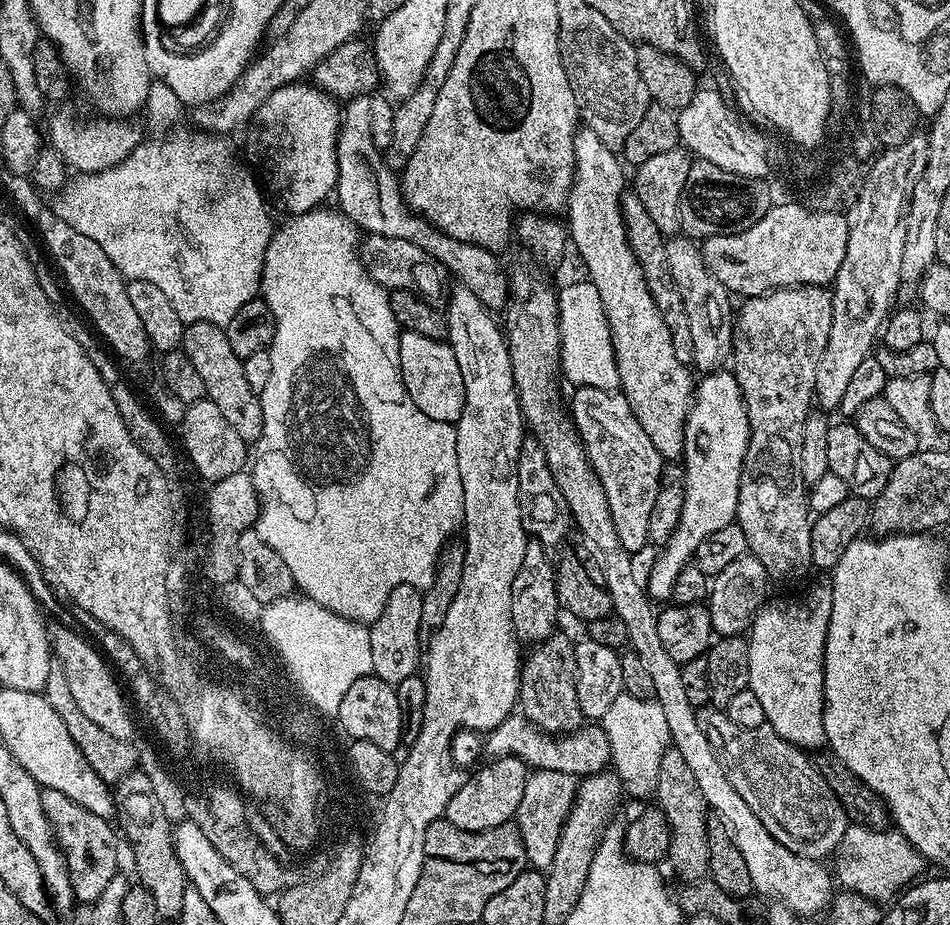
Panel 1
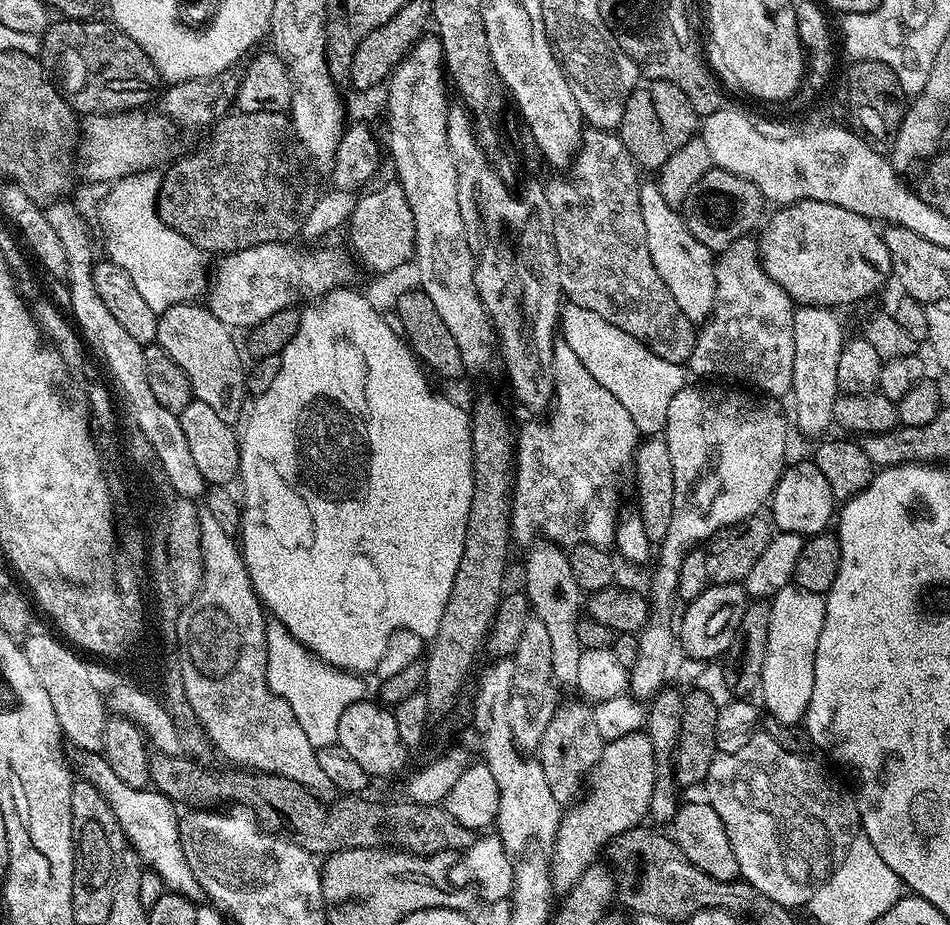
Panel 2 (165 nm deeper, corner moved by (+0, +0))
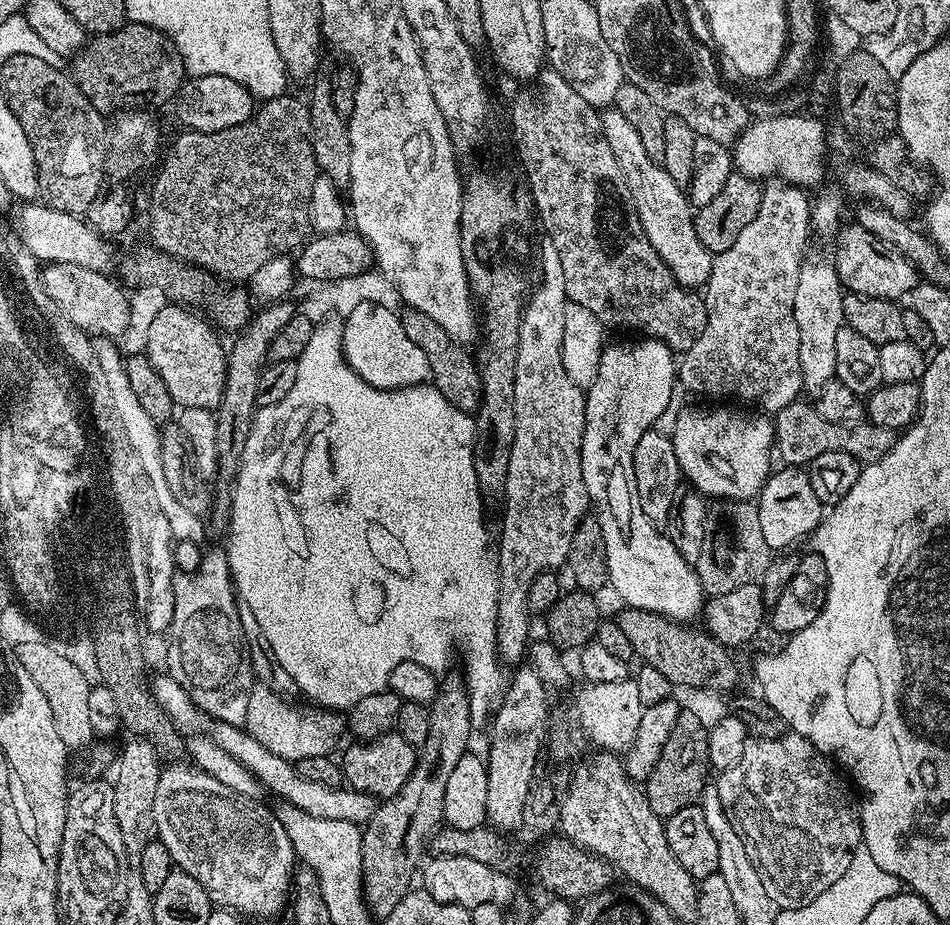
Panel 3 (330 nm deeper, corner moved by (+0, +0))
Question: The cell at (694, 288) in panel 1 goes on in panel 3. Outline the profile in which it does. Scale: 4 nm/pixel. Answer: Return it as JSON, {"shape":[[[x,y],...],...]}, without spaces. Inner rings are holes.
{"shape":[[[609,106],[600,112],[600,125],[604,131],[606,142],[610,142],[610,151],[618,162],[618,170],[622,170],[622,174],[626,178],[630,198],[638,210],[642,230],[646,230],[646,238],[650,238],[650,246],[654,246],[658,258],[662,258],[662,262],[666,262],[670,274],[674,274],[674,278],[683,288],[703,289],[710,278],[713,253],[708,252],[706,246],[702,246],[702,242],[698,242],[694,212],[690,207],[685,189],[680,188],[678,182],[674,182],[674,178],[670,178],[670,174],[666,174],[663,164],[655,164],[650,158],[650,154],[646,154],[646,149],[642,147],[642,138],[638,138],[638,130],[634,130],[634,126],[630,126],[630,122],[616,107]]]}

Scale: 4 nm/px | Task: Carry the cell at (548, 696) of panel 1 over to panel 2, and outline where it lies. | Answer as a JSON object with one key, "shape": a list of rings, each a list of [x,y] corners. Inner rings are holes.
{"shape":[[[575,699],[557,707],[550,726],[546,726],[546,734],[542,734],[538,749],[538,759],[542,770],[546,770],[550,790],[562,806],[571,805],[581,795],[588,775],[592,773],[606,743],[594,722],[592,708],[583,699]]]}

